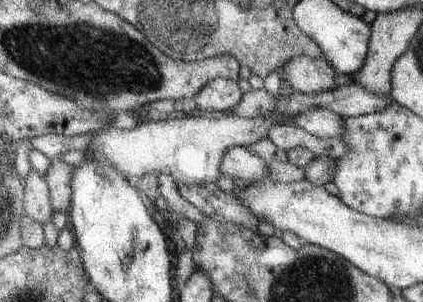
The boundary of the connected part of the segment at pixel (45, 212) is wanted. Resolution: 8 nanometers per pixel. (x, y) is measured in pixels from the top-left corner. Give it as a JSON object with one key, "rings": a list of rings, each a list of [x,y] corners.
{"rings":[[[30,170],[25,176],[22,197],[24,215],[39,224],[50,221],[52,209],[49,201],[49,189],[44,176]]]}

